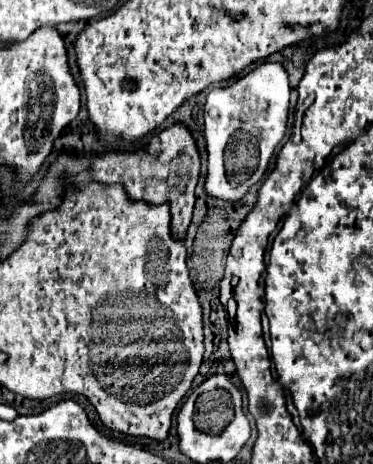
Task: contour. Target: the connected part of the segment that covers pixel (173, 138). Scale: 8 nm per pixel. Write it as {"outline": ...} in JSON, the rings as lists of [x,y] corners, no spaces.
{"outline":[[[182,122],[172,124],[170,128],[154,134],[148,146],[132,150],[132,152],[120,152],[120,150],[108,150],[104,154],[94,152],[88,156],[88,164],[96,180],[106,182],[106,184],[122,182],[130,198],[146,200],[154,204],[170,202],[172,204],[172,234],[176,238],[186,236],[186,230],[192,218],[192,208],[194,208],[194,188],[198,184],[200,166],[202,166],[196,140],[186,124]]]}

